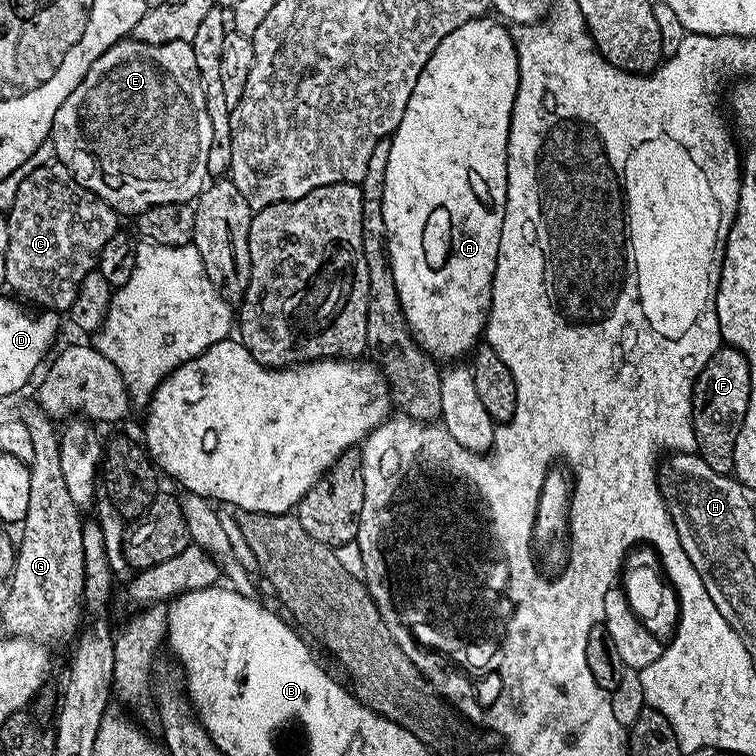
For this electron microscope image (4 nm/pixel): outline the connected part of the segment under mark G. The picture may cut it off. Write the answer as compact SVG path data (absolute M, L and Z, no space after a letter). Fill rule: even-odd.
M32 406L22 413L22 419L30 430L30 439L34 446L34 456L27 463L30 470L30 507L26 509L26 518L19 529L16 565L11 575L10 587L4 601L4 628L8 636L26 636L39 638L44 642L60 640L76 628L76 619L84 604L84 551L82 534L85 521L80 520L81 507L70 498L70 486L66 486L66 474L62 474L60 457L60 432L55 428L53 417L46 415L38 406Z

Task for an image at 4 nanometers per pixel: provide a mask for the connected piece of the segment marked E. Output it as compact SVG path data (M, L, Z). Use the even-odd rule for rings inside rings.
M133 38L119 40L110 50L106 50L90 66L90 70L84 76L84 80L58 106L58 114L54 114L50 139L56 148L55 159L69 168L72 177L84 188L89 188L95 196L105 200L117 214L132 212L139 214L154 206L163 204L186 204L195 201L206 187L209 179L208 167L206 166L206 154L210 154L210 114L206 110L206 98L204 88L200 85L200 71L198 62L194 62L194 50L191 43L186 41L168 41L164 45L148 45L146 42Z

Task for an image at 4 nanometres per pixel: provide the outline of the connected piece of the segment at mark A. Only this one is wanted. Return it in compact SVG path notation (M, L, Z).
M485 14L477 20L458 26L432 52L426 62L418 82L414 86L414 94L410 94L410 102L406 102L406 114L402 114L402 122L398 122L390 139L390 154L386 162L386 182L382 190L382 218L388 235L388 261L394 274L394 286L398 290L400 305L404 308L404 317L412 336L420 343L420 349L440 362L452 362L457 358L469 355L481 343L486 332L488 312L492 309L492 279L496 269L496 259L500 249L500 235L504 221L504 207L508 201L508 135L510 134L510 118L514 110L514 100L518 94L520 67L516 42L511 31L499 19Z

